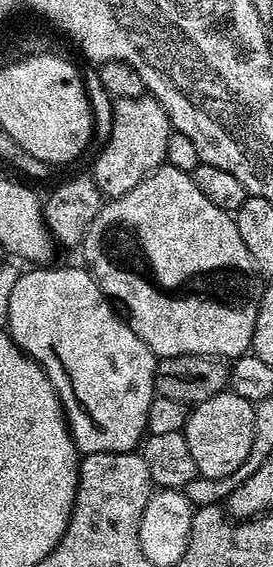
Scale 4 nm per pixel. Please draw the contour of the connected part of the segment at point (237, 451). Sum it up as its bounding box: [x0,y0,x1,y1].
[182,392,256,478]

